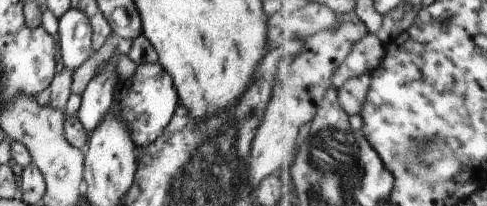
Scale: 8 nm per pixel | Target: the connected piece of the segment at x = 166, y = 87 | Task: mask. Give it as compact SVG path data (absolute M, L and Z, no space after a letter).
M159 62L137 66L135 74L128 80L127 87L127 97L123 101L116 101L111 110L117 112L126 123L135 147L146 146L155 140L169 123L175 106L179 104L177 92L169 74Z

